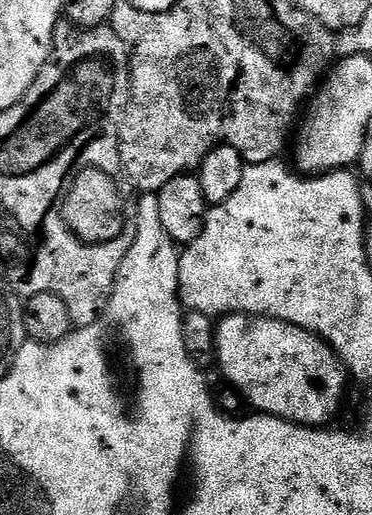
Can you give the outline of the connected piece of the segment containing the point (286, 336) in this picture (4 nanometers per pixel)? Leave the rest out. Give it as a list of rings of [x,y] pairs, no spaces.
[[[231,314],[221,318],[215,332],[215,356],[224,376],[255,405],[256,411],[284,418],[286,422],[326,427],[347,394],[349,374],[335,351],[305,328],[276,318],[257,318],[248,314]]]

